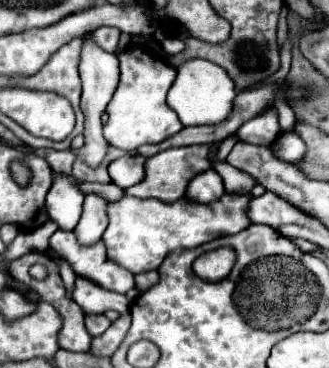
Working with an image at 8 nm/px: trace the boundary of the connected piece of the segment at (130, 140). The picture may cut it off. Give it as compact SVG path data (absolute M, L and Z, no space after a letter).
M132 43L126 49L116 49L114 55L120 61L120 83L106 107L108 121L104 125L104 137L108 143L124 151L136 151L140 145L160 143L178 133L182 123L166 105L166 93L172 87L176 69L164 57L154 55L148 43Z

